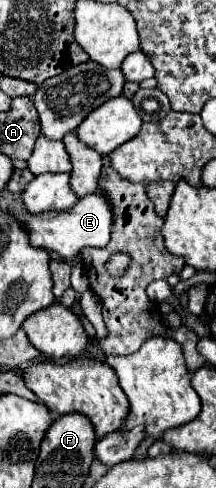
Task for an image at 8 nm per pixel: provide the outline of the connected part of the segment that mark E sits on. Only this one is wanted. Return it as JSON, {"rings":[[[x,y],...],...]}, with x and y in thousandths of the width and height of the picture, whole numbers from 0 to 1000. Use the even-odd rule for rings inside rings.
{"rings":[[[449,391],[403,404],[375,404],[366,416],[301,436],[125,441],[125,445],[97,445],[97,457],[134,473],[144,502],[245,510],[301,535],[329,535],[384,506],[486,506],[505,498],[514,465],[523,465],[523,420],[477,391]]]}

